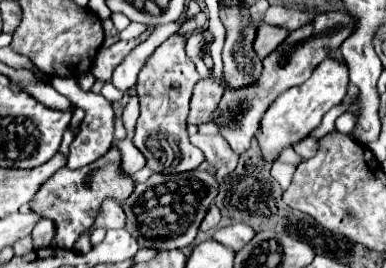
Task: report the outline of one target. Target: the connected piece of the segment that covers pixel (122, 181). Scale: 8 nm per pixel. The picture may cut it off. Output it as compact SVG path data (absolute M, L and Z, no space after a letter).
M116 145L110 147L110 151L96 159L94 163L82 167L82 169L68 169L64 167L62 171L56 171L34 195L30 201L31 211L42 218L52 219L56 227L56 235L52 241L52 247L64 247L71 250L76 241L80 239L82 233L88 231L88 227L94 225L94 219L106 199L114 199L118 203L124 203L124 199L130 197L134 189L134 181L128 173L122 171L122 159L120 151Z

